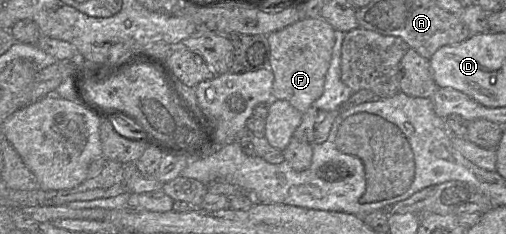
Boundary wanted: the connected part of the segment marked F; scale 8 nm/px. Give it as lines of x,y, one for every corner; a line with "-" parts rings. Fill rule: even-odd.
302,18
299,21
267,35
269,69
273,74
272,100
287,101
296,110
305,113
322,95
328,70
335,29
323,19

